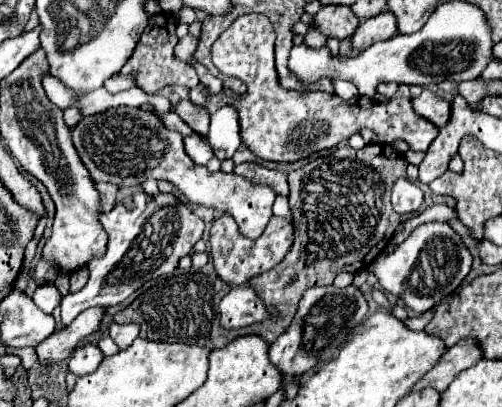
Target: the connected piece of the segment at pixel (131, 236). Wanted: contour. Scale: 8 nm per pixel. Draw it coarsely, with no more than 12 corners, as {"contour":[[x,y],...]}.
{"contour":[[134,194],[100,220],[104,256],[62,298],[68,326],[176,270],[204,222],[172,194]]}

